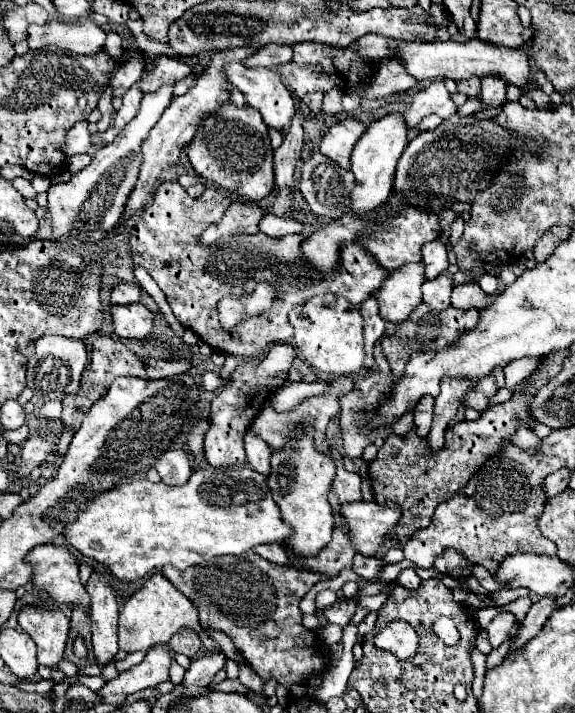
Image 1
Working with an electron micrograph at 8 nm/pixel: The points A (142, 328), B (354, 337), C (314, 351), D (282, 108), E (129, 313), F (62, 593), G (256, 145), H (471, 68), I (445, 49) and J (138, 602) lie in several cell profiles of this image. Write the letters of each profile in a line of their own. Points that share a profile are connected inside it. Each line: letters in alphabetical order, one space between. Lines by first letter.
A E
B C
D
F
G
H I
J

